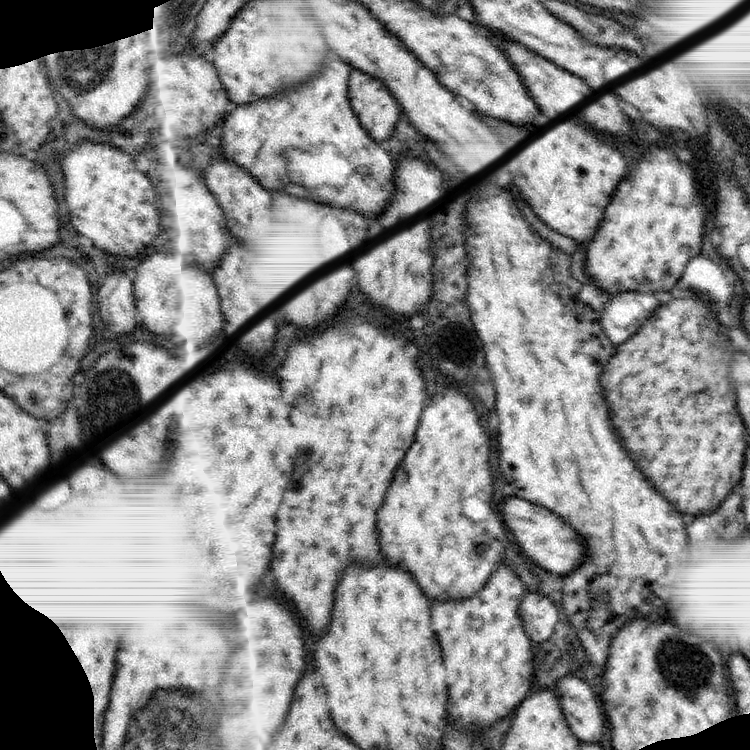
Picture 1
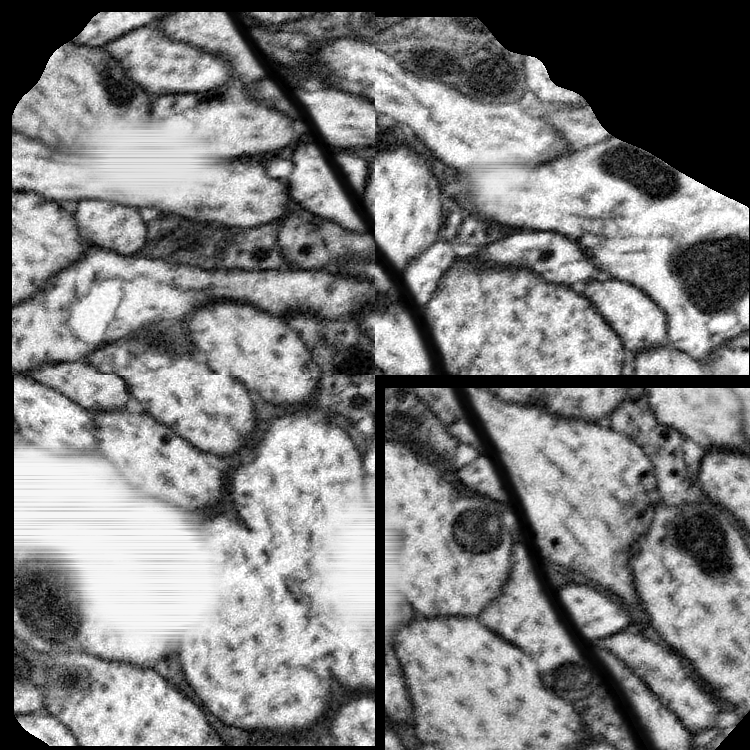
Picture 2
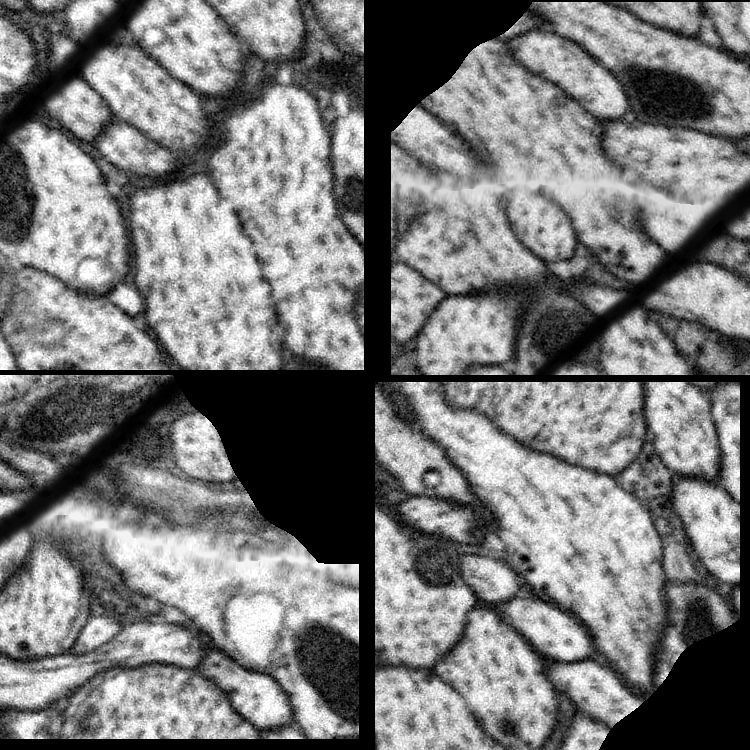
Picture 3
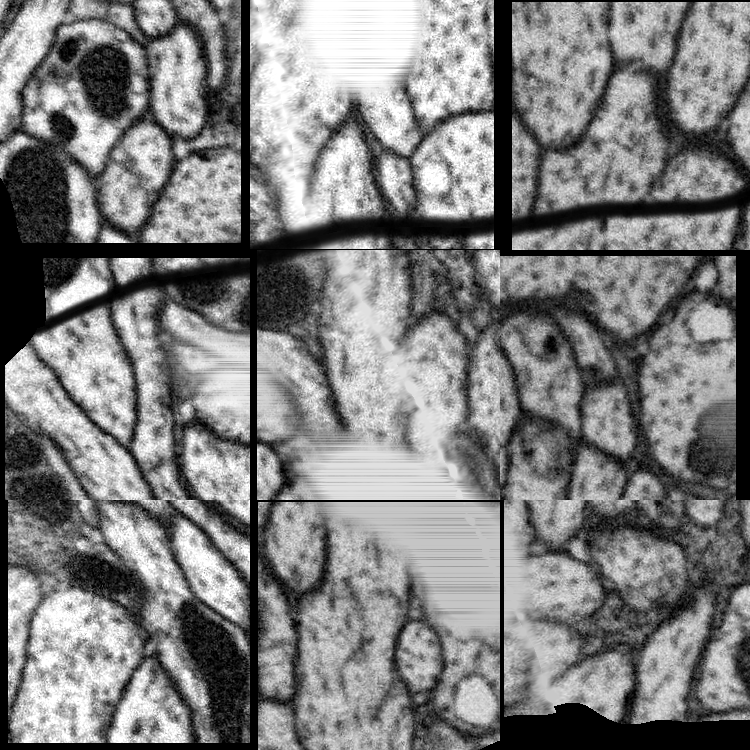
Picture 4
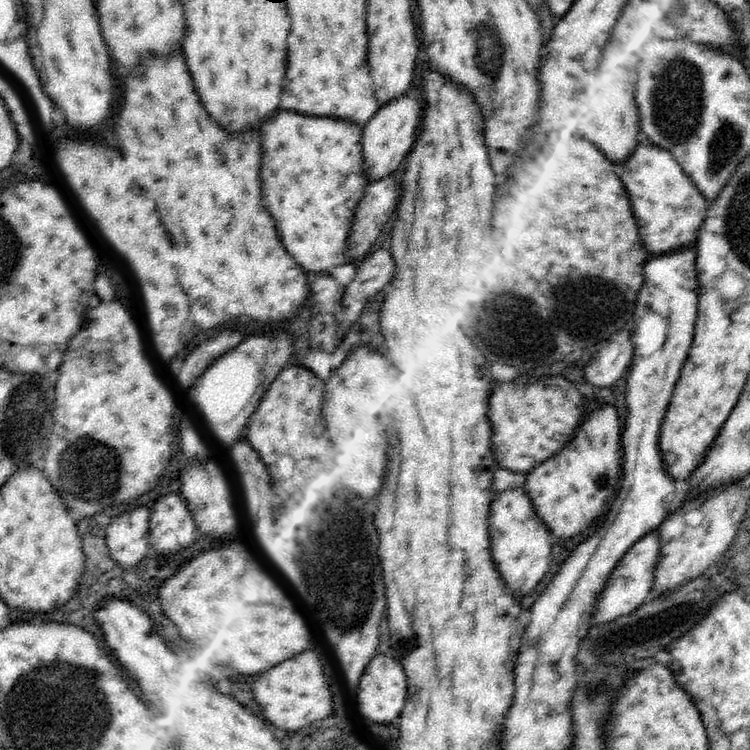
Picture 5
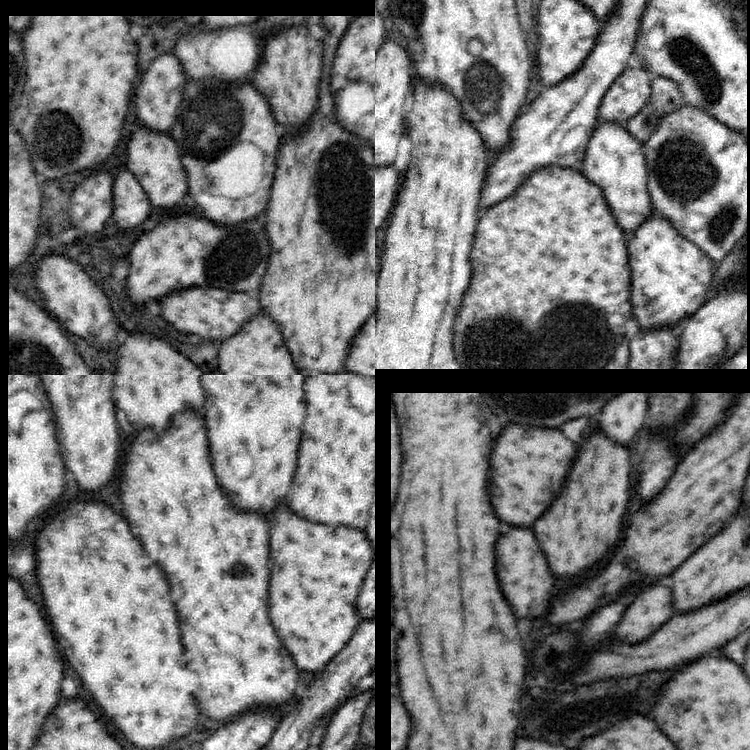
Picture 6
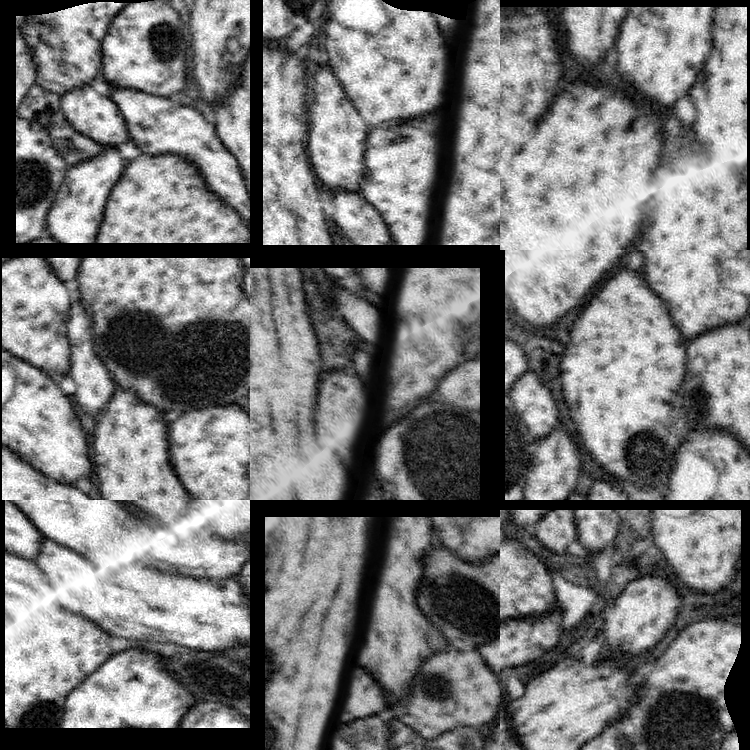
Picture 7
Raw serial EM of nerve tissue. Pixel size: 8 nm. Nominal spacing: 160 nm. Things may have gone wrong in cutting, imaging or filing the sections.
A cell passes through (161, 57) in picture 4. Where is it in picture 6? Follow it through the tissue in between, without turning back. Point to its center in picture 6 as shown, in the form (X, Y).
(613, 161)

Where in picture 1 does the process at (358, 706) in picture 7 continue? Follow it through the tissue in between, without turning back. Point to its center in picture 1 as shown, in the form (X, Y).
(374, 108)

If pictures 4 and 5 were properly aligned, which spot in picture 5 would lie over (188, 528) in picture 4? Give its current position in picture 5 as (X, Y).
(629, 560)

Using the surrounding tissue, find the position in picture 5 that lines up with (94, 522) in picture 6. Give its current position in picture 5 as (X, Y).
(70, 123)

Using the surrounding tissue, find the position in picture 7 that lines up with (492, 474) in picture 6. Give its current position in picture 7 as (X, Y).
(237, 467)

